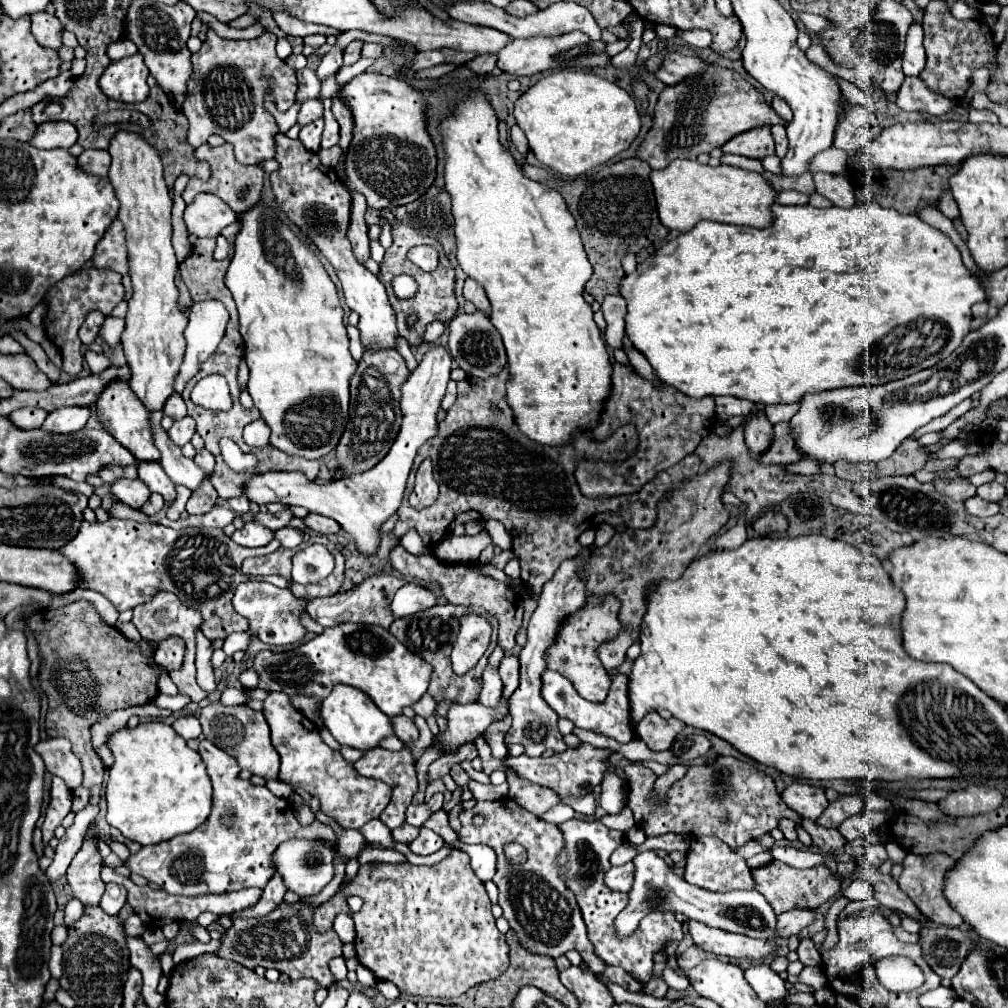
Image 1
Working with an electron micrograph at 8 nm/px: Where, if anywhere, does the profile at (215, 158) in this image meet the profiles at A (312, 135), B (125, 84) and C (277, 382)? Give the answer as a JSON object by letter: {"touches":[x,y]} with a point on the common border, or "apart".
{"A":"apart","B":"apart","C":{"touches":[249,208]}}

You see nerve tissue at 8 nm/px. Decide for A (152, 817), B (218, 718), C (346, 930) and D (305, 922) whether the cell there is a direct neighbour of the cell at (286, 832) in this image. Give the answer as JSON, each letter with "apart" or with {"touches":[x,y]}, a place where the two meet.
{"A":{"touches":[209,812]},"B":{"touches":[224,751]},"C":"apart","D":"apart"}

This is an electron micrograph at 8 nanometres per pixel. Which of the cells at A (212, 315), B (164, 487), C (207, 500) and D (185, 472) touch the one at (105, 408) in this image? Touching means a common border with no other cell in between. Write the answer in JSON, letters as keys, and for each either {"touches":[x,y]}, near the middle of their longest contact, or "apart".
{"A":"apart","B":{"touches":[148,461]},"C":"apart","D":{"touches":[153,438]}}

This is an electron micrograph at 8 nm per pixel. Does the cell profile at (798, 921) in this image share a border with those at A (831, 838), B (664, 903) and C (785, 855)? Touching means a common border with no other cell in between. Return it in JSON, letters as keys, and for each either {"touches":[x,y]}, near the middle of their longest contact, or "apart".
{"A":"apart","B":{"touches":[776,927]},"C":"apart"}

